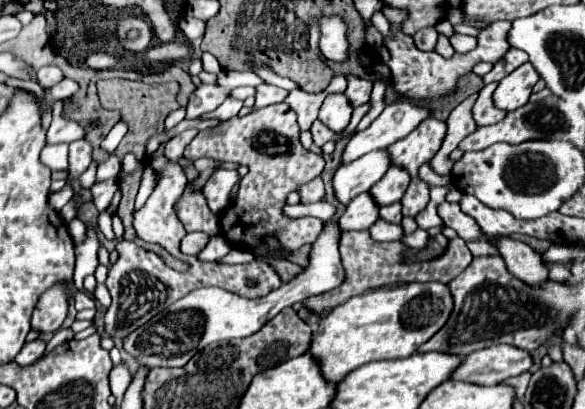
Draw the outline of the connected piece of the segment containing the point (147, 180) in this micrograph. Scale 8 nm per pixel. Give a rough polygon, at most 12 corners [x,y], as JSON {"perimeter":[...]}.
{"perimeter":[[146,167],[135,198],[135,210],[145,204],[155,187],[155,171]]}

